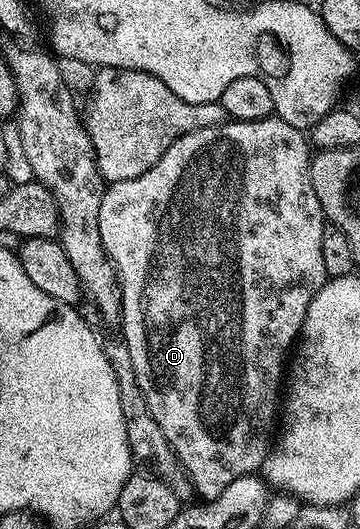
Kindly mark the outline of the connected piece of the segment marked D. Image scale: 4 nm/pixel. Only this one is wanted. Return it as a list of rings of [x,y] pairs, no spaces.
[[[272,115],[260,121],[228,119],[222,125],[181,135],[169,147],[169,151],[165,151],[165,155],[161,155],[161,159],[157,159],[149,171],[145,171],[145,175],[137,179],[110,182],[103,190],[99,216],[101,243],[107,258],[115,265],[115,274],[119,277],[119,286],[123,292],[122,340],[129,351],[129,359],[133,359],[137,387],[141,387],[141,395],[145,395],[145,403],[149,403],[153,419],[157,419],[161,431],[165,431],[165,439],[169,439],[183,468],[190,475],[194,492],[198,496],[200,493],[203,499],[221,495],[221,491],[225,491],[233,479],[250,477],[262,470],[263,461],[273,444],[271,428],[275,421],[277,425],[277,406],[281,401],[281,386],[285,381],[285,362],[289,350],[296,344],[303,329],[309,303],[329,279],[325,262],[321,259],[321,235],[325,218],[317,191],[313,191],[312,156],[313,149],[304,130],[285,123],[280,117]]]

